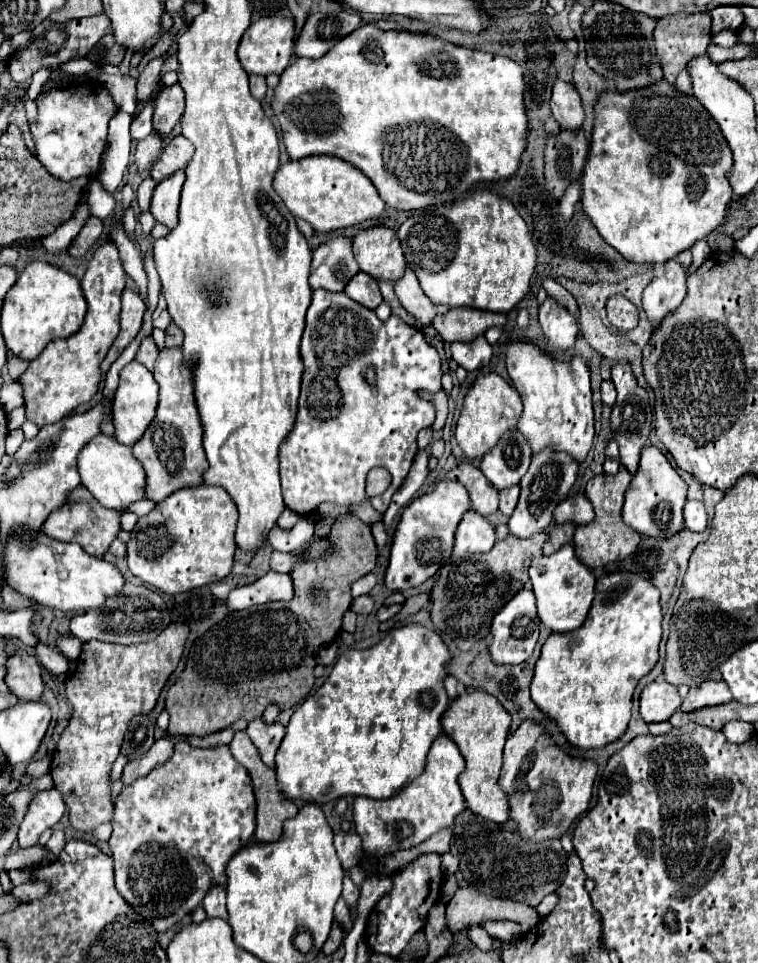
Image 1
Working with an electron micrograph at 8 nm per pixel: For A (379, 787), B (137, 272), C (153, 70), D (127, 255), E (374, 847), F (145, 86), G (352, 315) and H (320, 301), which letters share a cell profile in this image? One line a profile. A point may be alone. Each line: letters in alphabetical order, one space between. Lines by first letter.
A
B D
C F
E
G H

